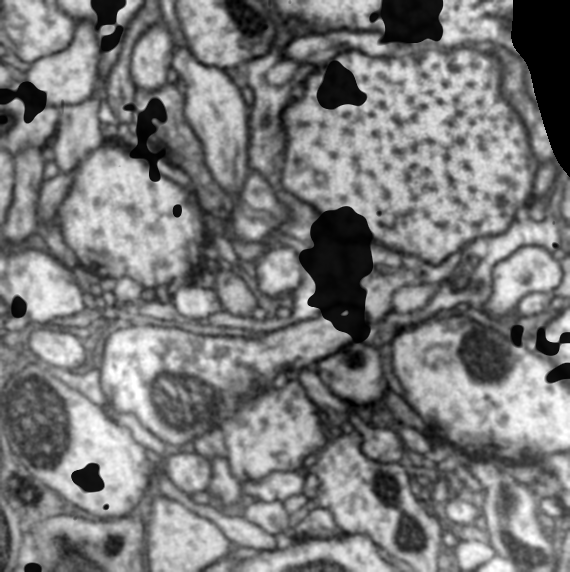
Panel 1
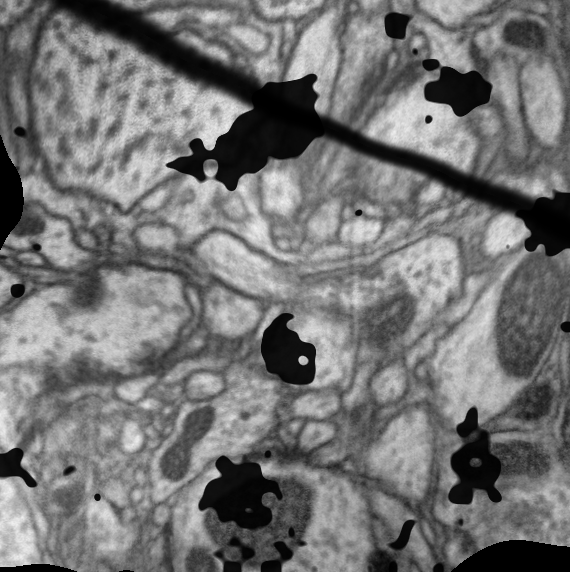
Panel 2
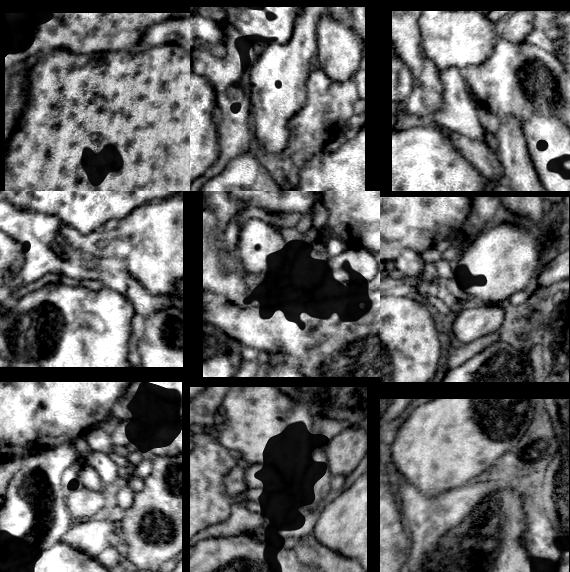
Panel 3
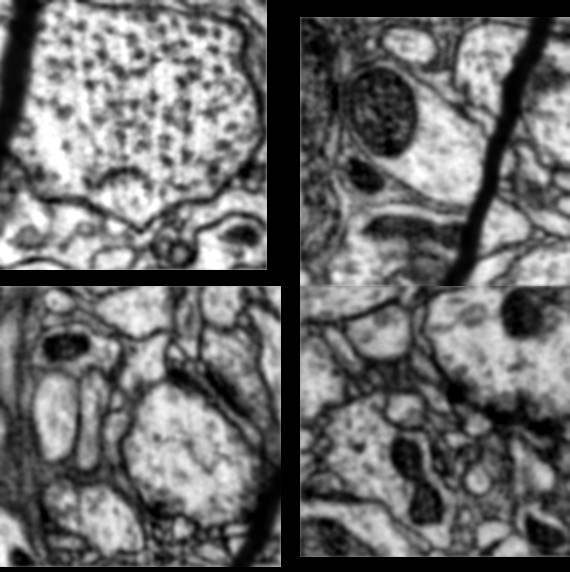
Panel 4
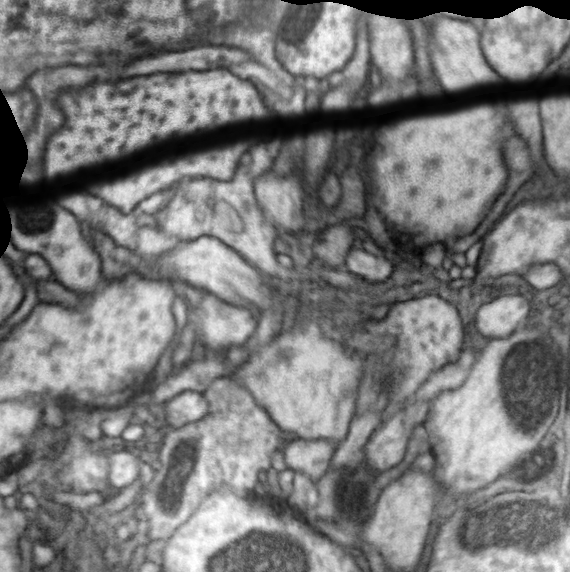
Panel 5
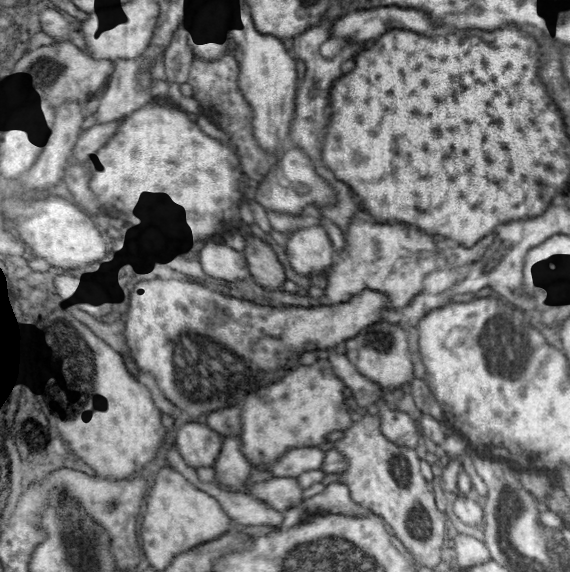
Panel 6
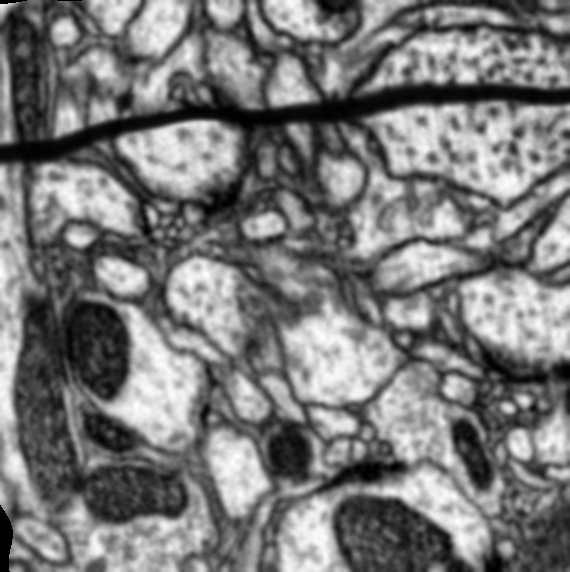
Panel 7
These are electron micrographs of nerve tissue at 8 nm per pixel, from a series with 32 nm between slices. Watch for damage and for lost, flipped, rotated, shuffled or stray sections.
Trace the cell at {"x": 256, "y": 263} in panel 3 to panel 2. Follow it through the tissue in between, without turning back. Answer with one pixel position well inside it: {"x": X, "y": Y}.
{"x": 280, "y": 194}

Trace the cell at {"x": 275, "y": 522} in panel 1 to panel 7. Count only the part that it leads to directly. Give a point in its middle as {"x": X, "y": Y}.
{"x": 338, "y": 449}

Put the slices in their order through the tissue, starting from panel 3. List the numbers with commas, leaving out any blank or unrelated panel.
3, 6, 1, 4, 2, 5, 7

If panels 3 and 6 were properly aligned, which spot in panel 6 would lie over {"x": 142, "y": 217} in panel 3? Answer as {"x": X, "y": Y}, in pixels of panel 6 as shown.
{"x": 410, "y": 237}

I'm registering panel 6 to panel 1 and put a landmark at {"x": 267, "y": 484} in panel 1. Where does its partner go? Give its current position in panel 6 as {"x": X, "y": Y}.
{"x": 280, "y": 458}

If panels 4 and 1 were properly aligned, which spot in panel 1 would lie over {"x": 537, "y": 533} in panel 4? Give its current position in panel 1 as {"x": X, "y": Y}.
{"x": 518, "y": 552}

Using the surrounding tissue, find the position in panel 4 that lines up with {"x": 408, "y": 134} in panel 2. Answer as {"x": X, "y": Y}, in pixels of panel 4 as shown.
{"x": 182, "y": 427}

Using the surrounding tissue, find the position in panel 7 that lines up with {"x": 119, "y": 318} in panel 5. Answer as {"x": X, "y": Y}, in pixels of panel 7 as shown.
{"x": 512, "y": 298}

